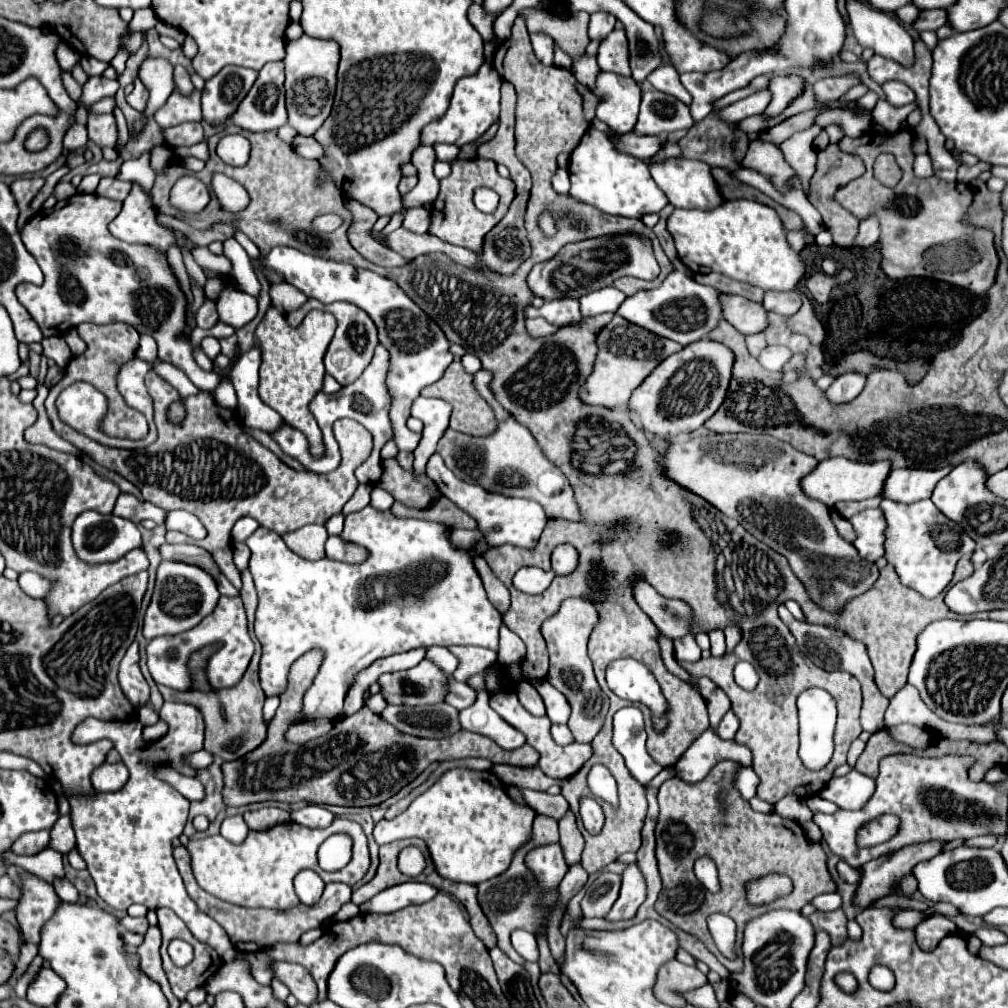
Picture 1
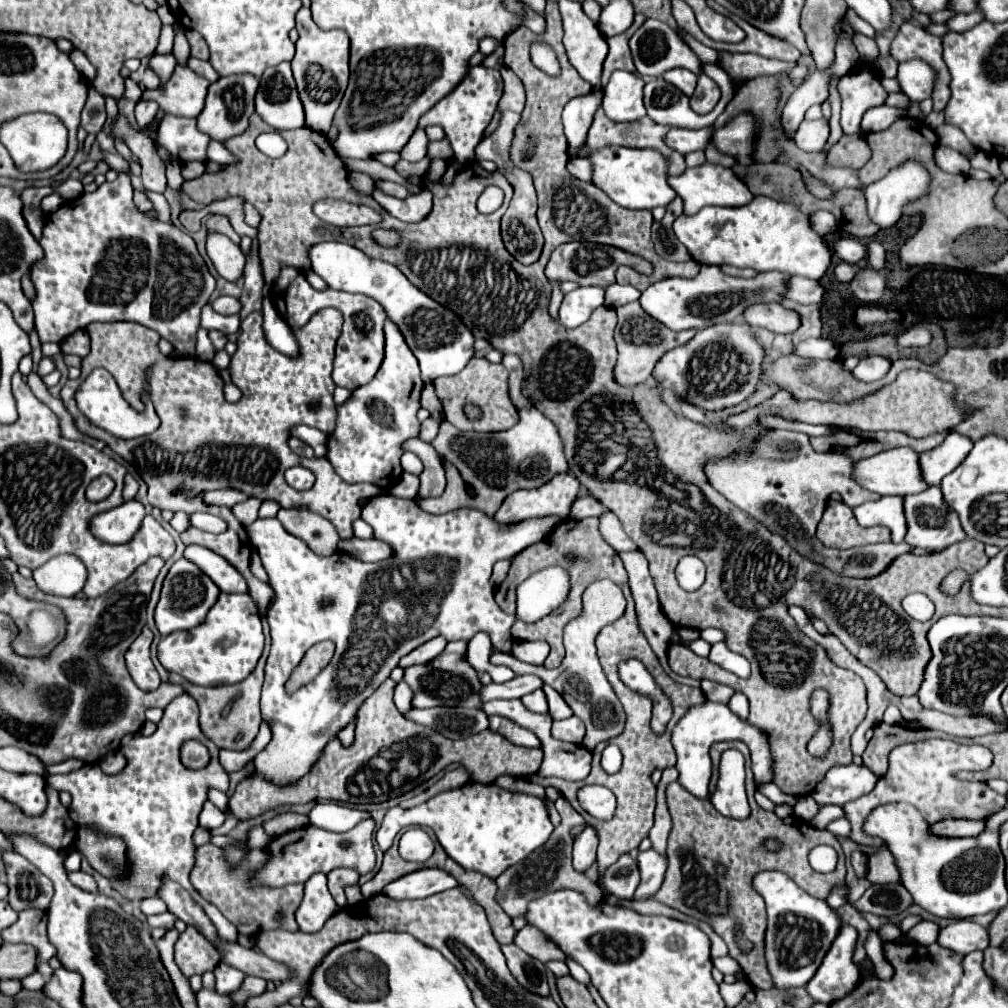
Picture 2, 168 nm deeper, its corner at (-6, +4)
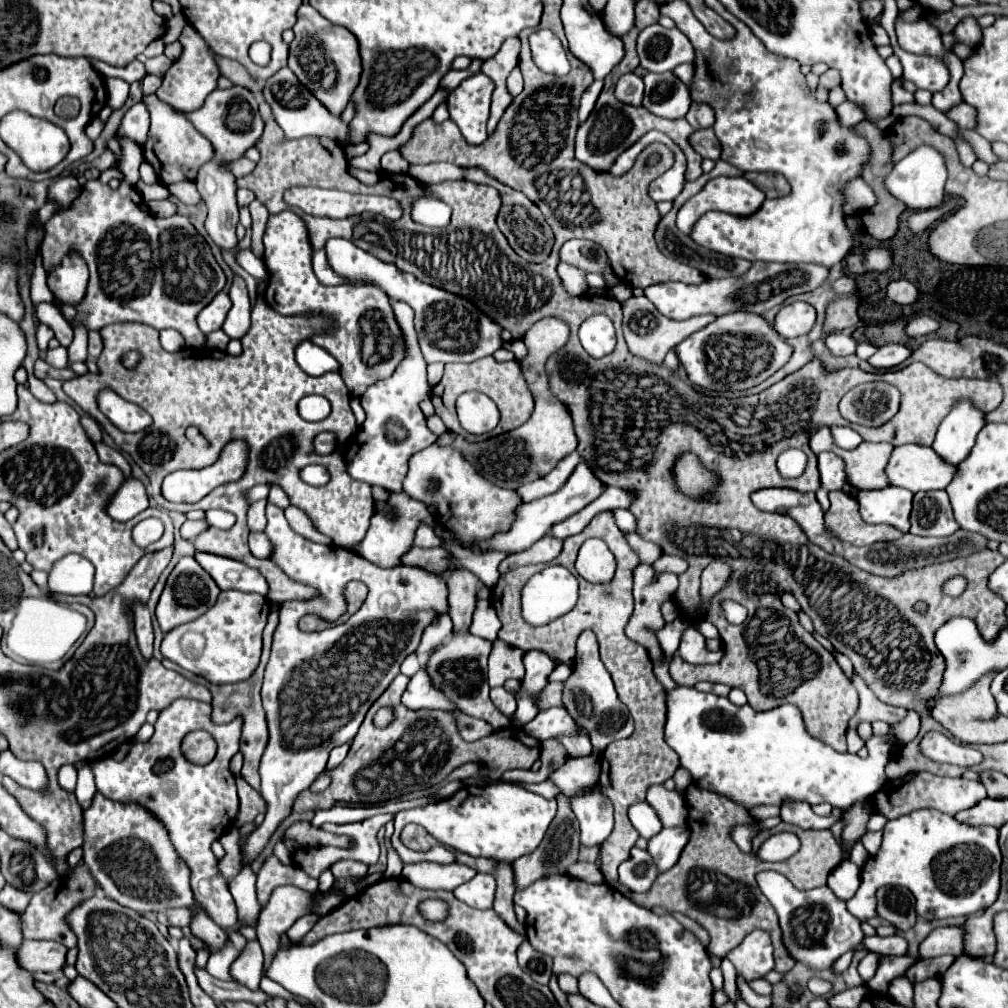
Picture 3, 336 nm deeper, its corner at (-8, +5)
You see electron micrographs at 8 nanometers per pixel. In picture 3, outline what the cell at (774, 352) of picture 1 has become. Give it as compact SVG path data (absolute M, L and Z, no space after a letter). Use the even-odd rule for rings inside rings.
M832 333L824 339L824 345L828 347L828 351L836 357L840 355L852 355L856 351L856 341L850 337L850 335L844 335L844 333Z

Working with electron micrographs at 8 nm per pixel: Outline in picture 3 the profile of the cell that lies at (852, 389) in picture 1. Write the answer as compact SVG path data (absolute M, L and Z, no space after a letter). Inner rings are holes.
M884 345L880 347L870 359L868 363L874 367L874 369L894 369L898 367L904 359L910 357L910 349L906 349L904 345Z

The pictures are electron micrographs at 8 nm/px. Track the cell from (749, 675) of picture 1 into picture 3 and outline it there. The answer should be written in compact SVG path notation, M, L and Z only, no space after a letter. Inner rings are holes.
M688 625L688 629L682 633L680 639L680 647L678 653L684 661L688 663L696 663L696 665L704 665L704 663L718 663L724 657L724 651L706 651L704 647L704 637L700 635L700 631L694 625Z

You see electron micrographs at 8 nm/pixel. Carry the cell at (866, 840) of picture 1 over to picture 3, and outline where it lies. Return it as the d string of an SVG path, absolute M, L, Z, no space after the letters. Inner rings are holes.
M916 809L908 815L892 819L884 827L884 839L880 851L866 861L862 867L862 883L852 899L846 901L848 911L866 921L876 917L876 889L882 885L902 885L908 887L918 901L918 915L924 919L946 919L946 917L966 917L988 909L1000 891L1000 847L996 827L968 827L960 825L954 817L940 813L936 809Z

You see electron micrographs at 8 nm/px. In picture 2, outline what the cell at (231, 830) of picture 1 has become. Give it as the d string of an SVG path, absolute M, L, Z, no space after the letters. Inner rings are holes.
M262 826L252 828L250 830L250 838L248 838L248 848L266 848L270 840L272 838L262 830Z

